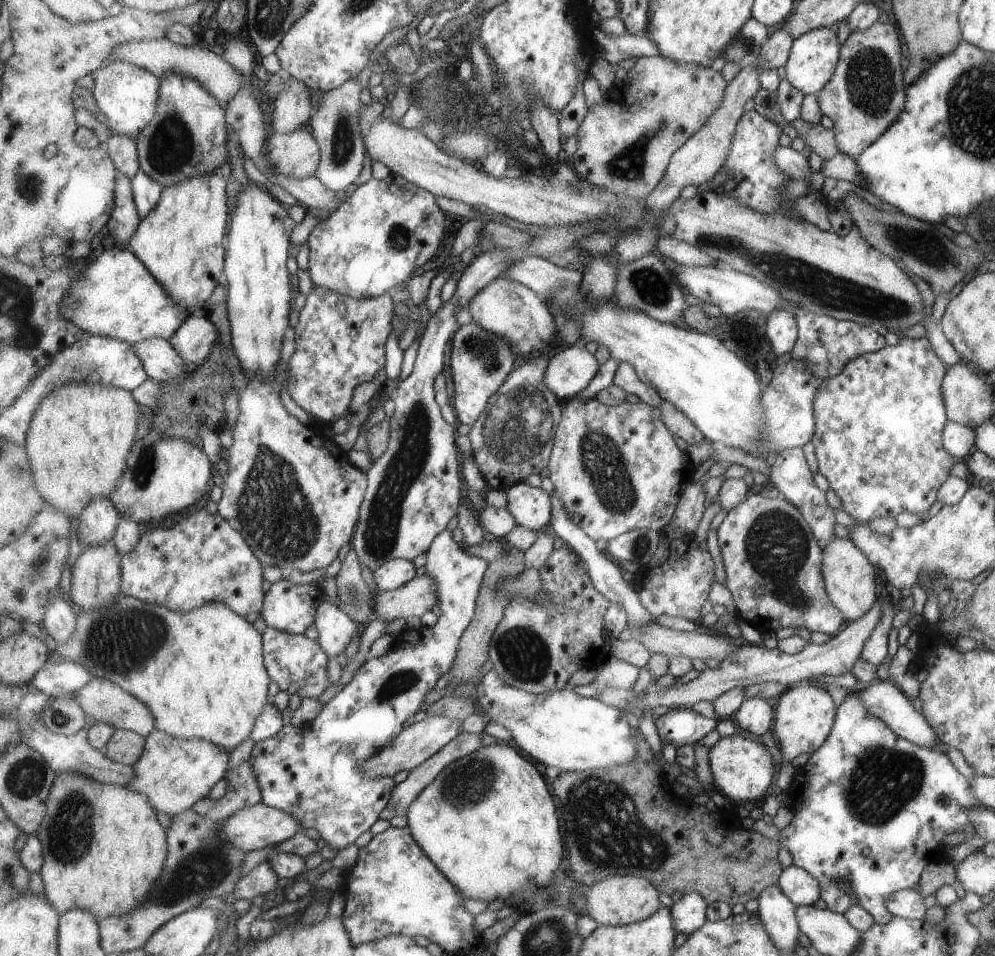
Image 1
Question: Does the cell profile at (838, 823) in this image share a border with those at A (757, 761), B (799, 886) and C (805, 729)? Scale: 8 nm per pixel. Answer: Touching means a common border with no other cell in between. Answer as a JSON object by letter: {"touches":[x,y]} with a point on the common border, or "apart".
{"A":"apart","B":{"touches":[810,875]},"C":{"touches":[828,734]}}

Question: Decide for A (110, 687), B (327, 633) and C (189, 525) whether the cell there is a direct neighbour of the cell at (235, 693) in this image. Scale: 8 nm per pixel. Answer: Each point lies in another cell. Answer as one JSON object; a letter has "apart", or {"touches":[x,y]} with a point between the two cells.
{"A":{"touches":[132,695]},"B":"apart","C":{"touches":[191,610]}}

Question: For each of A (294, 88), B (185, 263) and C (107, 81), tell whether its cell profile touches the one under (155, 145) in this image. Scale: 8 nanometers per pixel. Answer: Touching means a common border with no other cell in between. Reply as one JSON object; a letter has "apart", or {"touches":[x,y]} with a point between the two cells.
{"A":"apart","B":{"touches":[190,177]},"C":{"touches":[157,108]}}

